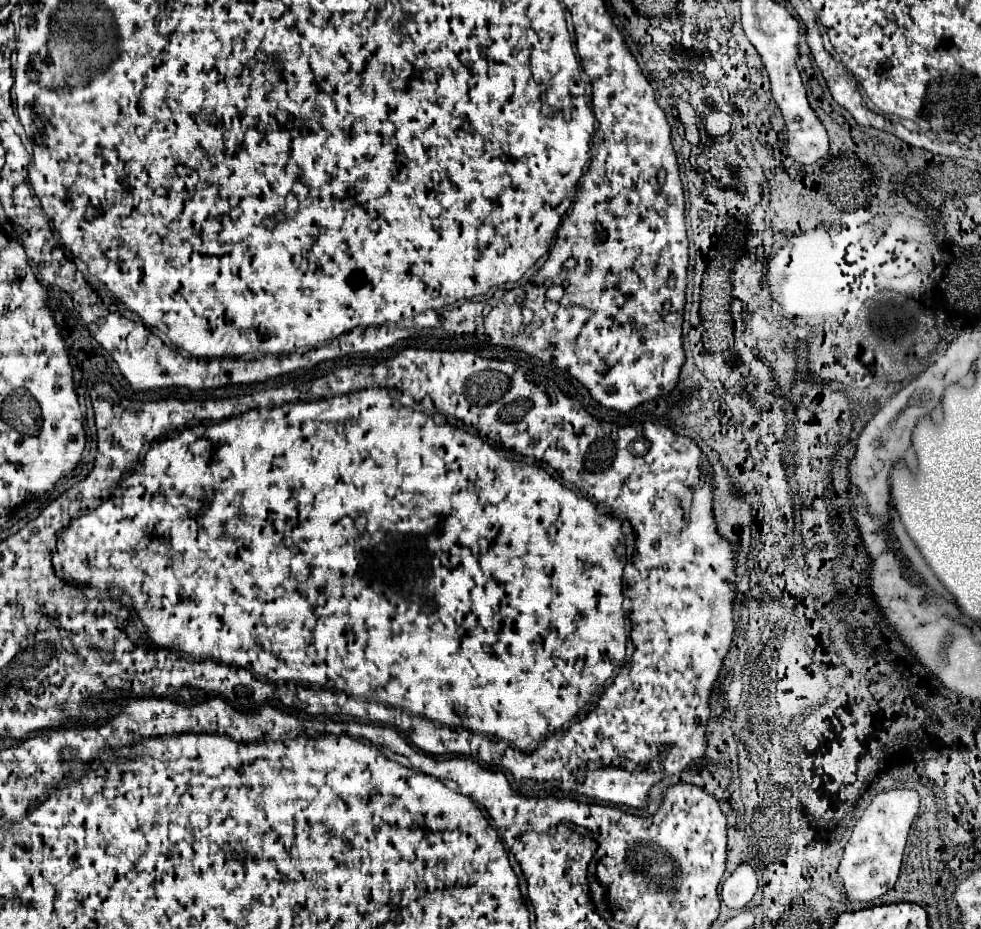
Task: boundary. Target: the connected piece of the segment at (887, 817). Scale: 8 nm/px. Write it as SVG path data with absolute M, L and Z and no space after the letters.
M894 789L874 797L862 817L852 829L852 837L846 843L842 861L838 865L838 877L844 885L848 901L872 901L890 891L898 879L902 853L910 825L918 813L920 797L910 789Z

